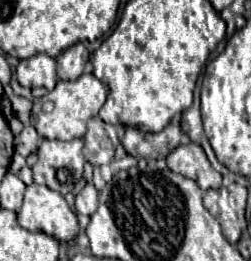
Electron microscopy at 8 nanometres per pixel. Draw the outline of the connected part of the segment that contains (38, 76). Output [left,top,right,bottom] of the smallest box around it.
[17,55,57,91]

